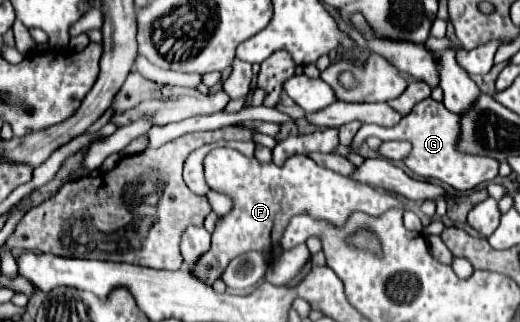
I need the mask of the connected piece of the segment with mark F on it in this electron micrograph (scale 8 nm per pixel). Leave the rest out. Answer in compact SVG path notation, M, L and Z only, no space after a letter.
M221 147L213 149L205 157L203 165L211 191L223 193L233 201L231 211L221 215L213 229L211 249L197 259L197 265L191 271L191 275L205 281L205 285L213 285L217 279L221 279L229 261L241 253L257 251L267 259L267 263L273 263L277 257L281 257L281 251L285 251L281 247L281 237L295 215L309 215L317 221L341 227L355 211L363 211L371 217L379 217L389 209L407 211L405 203L395 195L333 173L305 155L291 155L279 167L273 161L261 163L257 157L247 157L235 149Z

